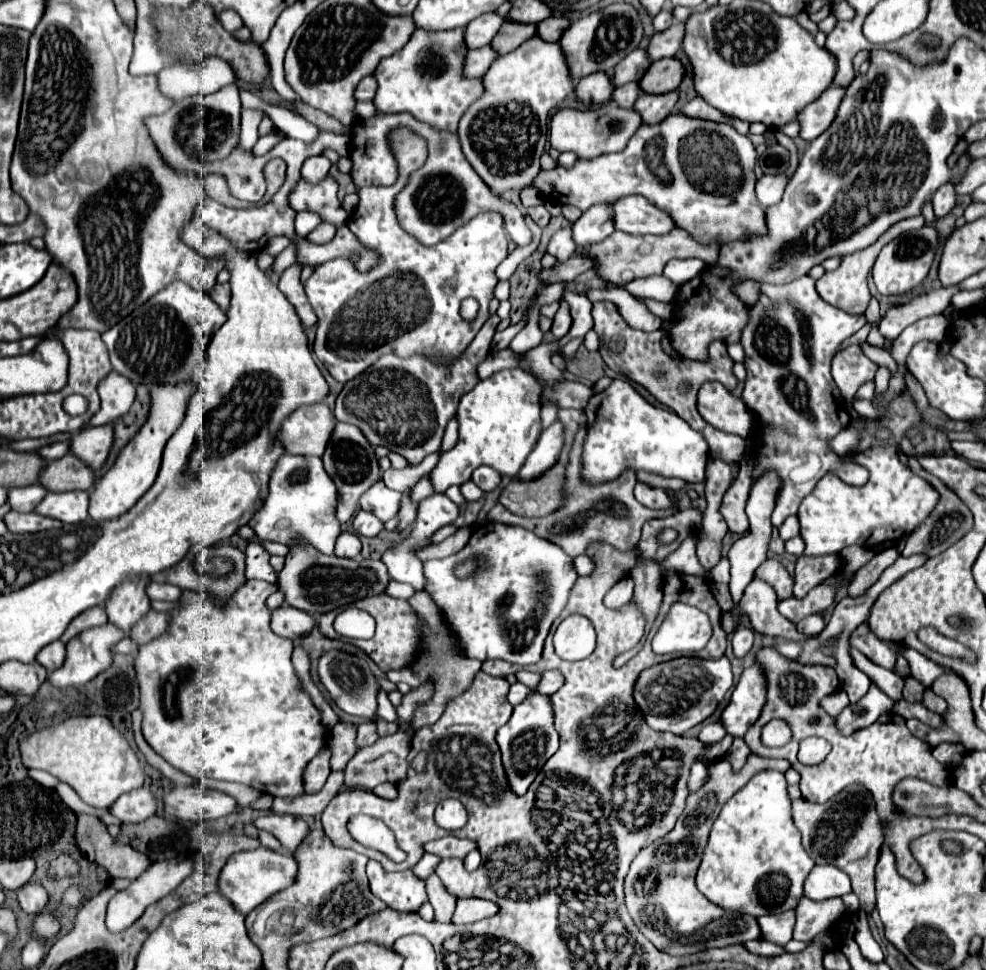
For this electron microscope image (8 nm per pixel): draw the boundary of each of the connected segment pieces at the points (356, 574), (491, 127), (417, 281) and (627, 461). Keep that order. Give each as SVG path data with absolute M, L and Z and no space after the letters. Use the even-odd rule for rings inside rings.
M309 545L290 547L286 555L286 565L278 573L278 591L284 593L284 599L290 607L306 611L310 615L324 615L332 609L360 601L370 595L378 595L388 585L388 571L382 561L372 559L340 559L336 555L320 555Z
M534 35L516 51L498 57L482 77L482 83L482 99L474 101L458 123L462 151L494 193L526 189L540 171L540 157L548 143L550 111L574 93L564 53L558 43L546 43Z
M396 127L394 131L390 131L388 143L398 165L396 183L390 187L364 187L358 193L360 203L348 219L350 231L358 237L358 241L378 253L378 265L374 265L366 273L360 273L348 260L330 260L318 265L304 285L308 301L318 317L314 353L326 365L330 375L340 383L348 383L350 379L358 377L364 369L368 369L386 353L394 353L398 357L422 355L436 365L452 365L462 355L462 351L466 351L470 341L476 337L476 333L488 319L488 301L492 299L492 291L498 283L494 271L508 255L508 237L504 231L502 217L498 213L474 217L470 223L460 227L452 237L438 243L436 247L424 247L408 233L404 233L394 213L394 197L406 185L410 173L424 165L428 157L428 143L420 139L420 135L414 135L408 127ZM466 297L474 297L480 303L474 321L466 321L460 315L460 303Z
M614 379L602 393L590 397L586 405L586 437L582 449L582 481L602 485L618 479L626 471L652 471L664 477L680 477L688 483L704 481L708 445L674 411L650 405L628 381Z

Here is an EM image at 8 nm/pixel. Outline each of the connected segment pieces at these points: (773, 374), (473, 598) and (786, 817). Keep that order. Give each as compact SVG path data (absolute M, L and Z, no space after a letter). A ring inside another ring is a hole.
M808 275L798 277L784 285L762 283L758 303L748 307L748 323L742 329L742 347L746 351L746 381L742 391L742 401L754 413L754 433L750 455L754 459L752 479L758 481L764 473L774 471L780 479L778 499L772 511L772 525L778 527L786 517L796 515L802 499L814 489L814 485L826 475L834 473L848 485L864 485L868 481L868 471L862 465L852 465L840 461L840 457L832 451L830 439L834 439L842 429L850 425L850 413L846 401L842 399L832 375L830 363L832 357L840 351L840 345L852 337L858 329L866 325L864 315L848 315L828 305L814 289L814 279Z
M484 523L476 527L468 545L462 551L446 559L434 559L424 563L424 591L440 609L448 629L458 637L464 655L478 661L504 659L516 665L534 665L540 661L544 639L550 631L552 621L564 609L576 577L578 575L572 567L572 557L566 555L558 545L540 539L532 531L526 531L522 527L502 523ZM470 557L482 557L486 561L484 571L478 575L480 585L466 585L466 579L458 579L454 575L454 567Z
M780 771L754 775L720 811L696 871L696 887L726 911L752 917L776 915L794 909L802 899L802 885L814 861L800 843L800 831L792 821L786 779Z

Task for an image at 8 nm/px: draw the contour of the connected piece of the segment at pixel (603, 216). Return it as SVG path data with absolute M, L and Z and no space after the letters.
M596 203L588 211L582 213L582 217L572 225L574 241L580 247L586 247L590 243L600 243L614 231L614 223L610 223L610 207L614 203Z

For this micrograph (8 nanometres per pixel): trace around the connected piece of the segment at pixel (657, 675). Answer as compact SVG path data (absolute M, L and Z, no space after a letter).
M726 655L720 659L678 657L642 671L634 683L634 701L654 731L684 735L688 729L702 723L716 711L718 703L724 699L730 687L732 669Z

